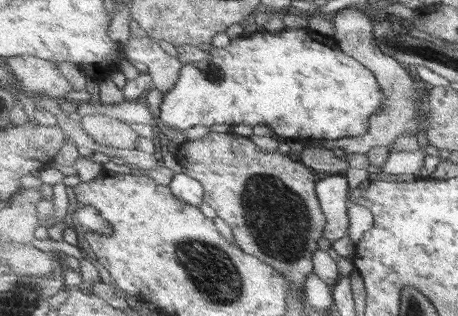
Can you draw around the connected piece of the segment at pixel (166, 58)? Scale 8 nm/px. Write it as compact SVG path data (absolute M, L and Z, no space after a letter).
M131 34L131 40L124 47L131 60L141 62L148 68L154 88L166 95L180 80L183 62L171 56L155 39L140 38Z

